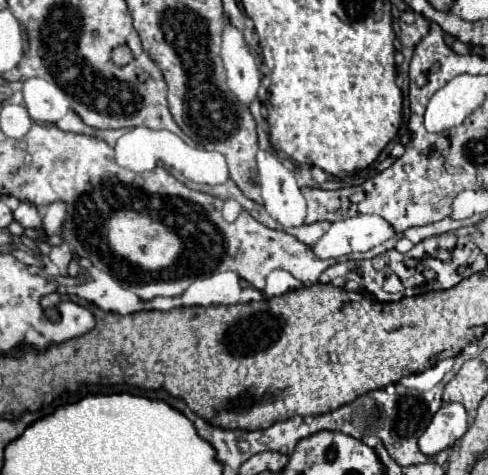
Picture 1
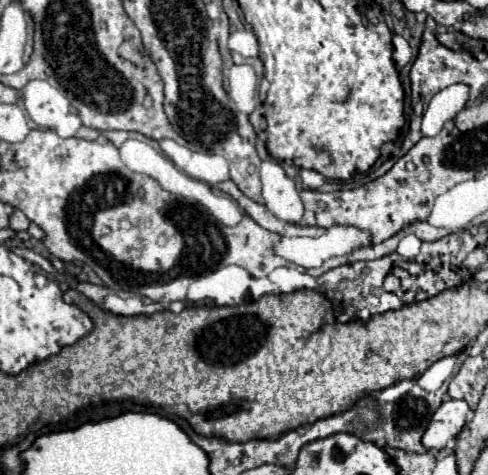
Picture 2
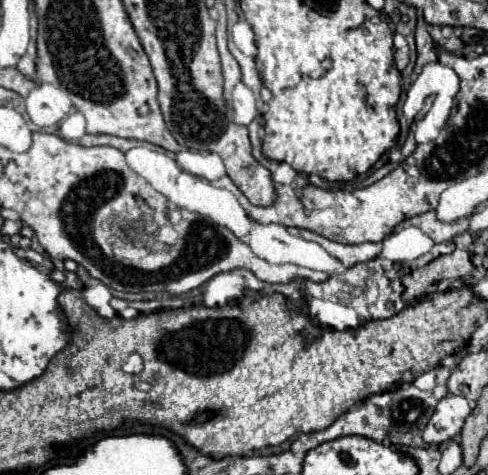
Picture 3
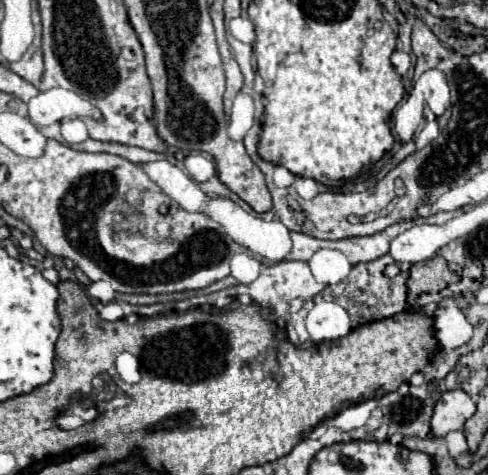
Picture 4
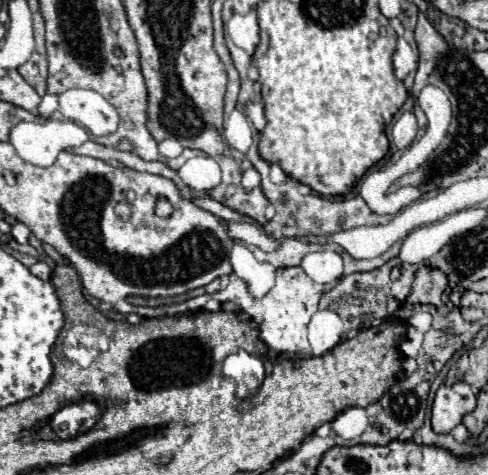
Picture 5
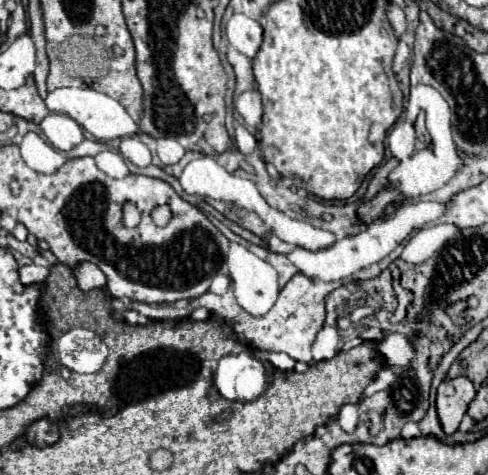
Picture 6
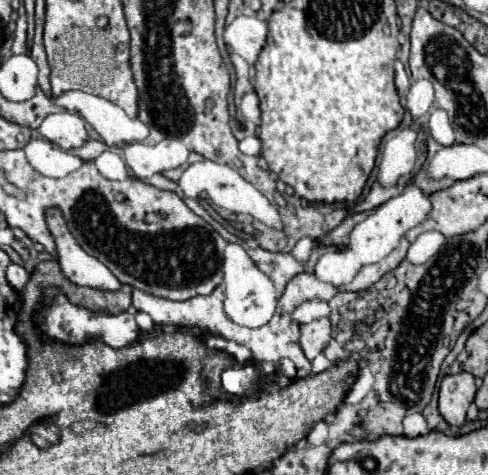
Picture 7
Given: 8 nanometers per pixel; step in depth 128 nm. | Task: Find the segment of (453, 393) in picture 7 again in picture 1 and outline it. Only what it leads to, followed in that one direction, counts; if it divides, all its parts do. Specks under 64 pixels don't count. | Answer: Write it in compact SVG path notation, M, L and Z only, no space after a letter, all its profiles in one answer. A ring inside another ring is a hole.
M444 404L428 424L426 432L418 438L420 452L424 452L426 456L434 456L450 448L456 440L464 436L466 428L468 428L468 418L464 406Z

